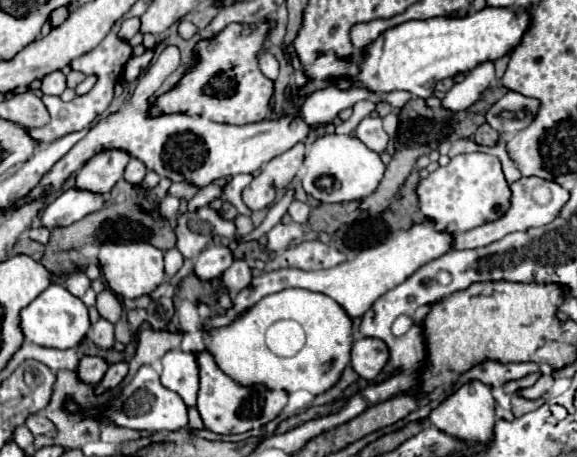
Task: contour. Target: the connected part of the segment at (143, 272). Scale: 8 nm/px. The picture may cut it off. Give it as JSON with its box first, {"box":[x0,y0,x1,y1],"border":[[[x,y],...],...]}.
{"box":[98,242,165,300],"border":[[[123,242],[123,244],[103,244],[98,256],[103,278],[107,286],[121,298],[133,300],[153,292],[165,278],[163,272],[163,252],[147,242]]]}

